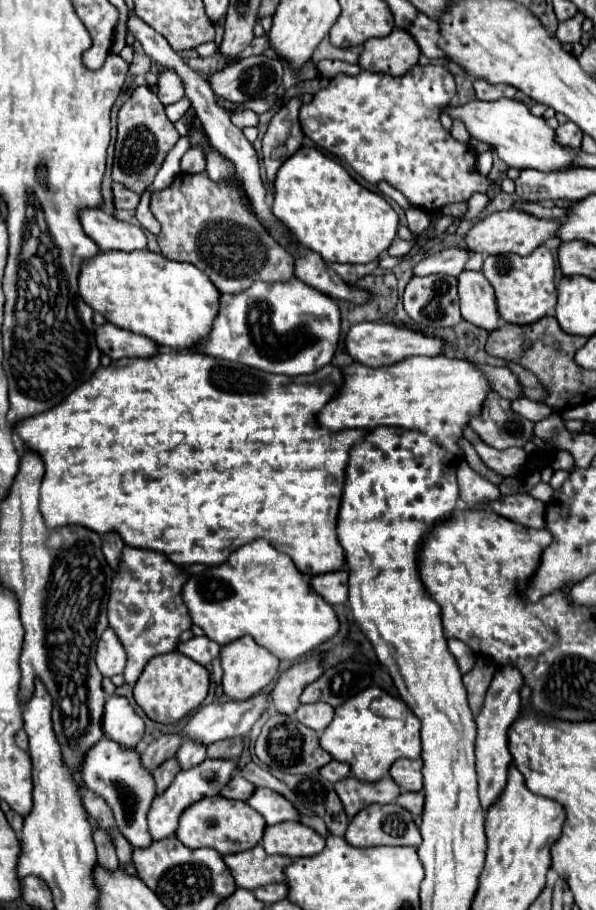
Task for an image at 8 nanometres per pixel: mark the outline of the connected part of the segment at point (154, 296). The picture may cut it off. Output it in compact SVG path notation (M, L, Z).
M149 249L141 251L99 251L83 263L79 293L109 323L145 335L157 345L175 351L191 351L207 331L219 311L219 289L191 263L169 261Z

